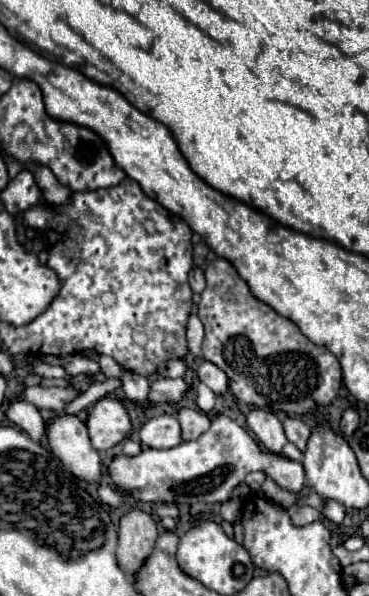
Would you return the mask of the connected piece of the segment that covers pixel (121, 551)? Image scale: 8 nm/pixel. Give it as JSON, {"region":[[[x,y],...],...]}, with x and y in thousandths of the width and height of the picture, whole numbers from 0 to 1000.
{"region":[[[347,857],[325,871],[320,891],[320,948],[331,958],[363,965],[385,955],[385,941],[417,928],[417,908],[428,904],[428,884],[412,864],[390,857]]]}

